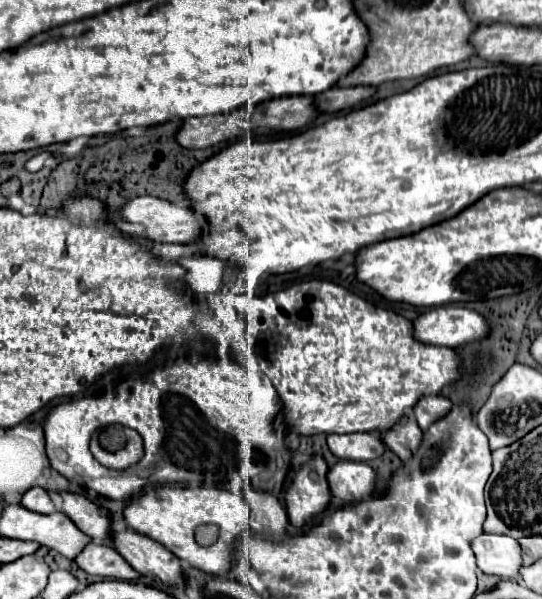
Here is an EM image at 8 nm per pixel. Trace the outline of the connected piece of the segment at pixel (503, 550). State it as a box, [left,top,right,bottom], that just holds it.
[474,534,522,578]

